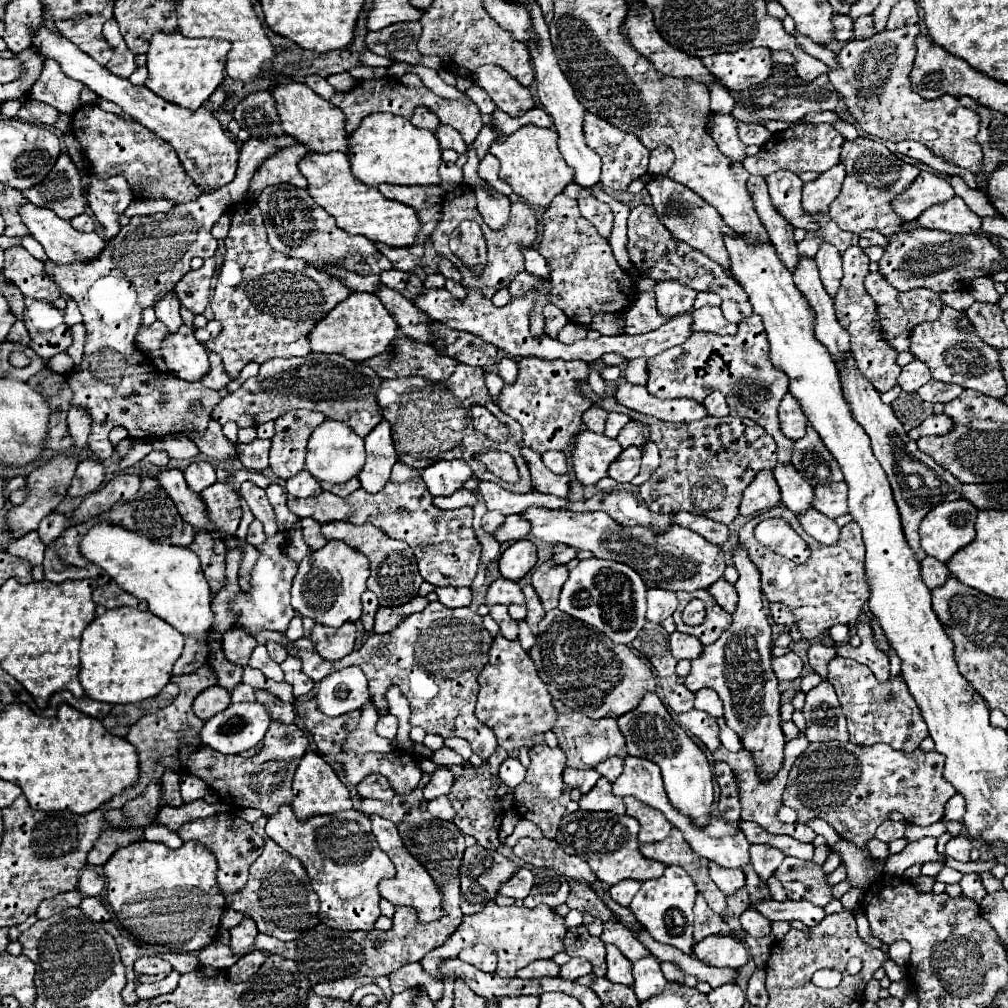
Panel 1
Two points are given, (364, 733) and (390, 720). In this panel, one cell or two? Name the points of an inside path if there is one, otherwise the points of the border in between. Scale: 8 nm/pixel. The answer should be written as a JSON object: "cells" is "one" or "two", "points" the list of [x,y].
{"cells":"two","points":[[379,714],[379,719],[375,726],[376,733],[380,737],[389,740],[396,740]]}

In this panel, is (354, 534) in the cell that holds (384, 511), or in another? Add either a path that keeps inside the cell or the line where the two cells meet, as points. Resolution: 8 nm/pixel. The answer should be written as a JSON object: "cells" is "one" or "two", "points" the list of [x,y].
{"cells":"two","points":[[321,524],[337,520],[347,521],[356,525],[372,523],[372,525],[383,529],[386,535],[408,543],[416,556]]}

